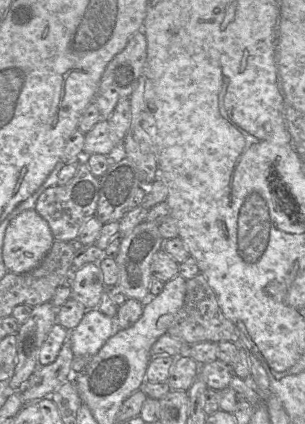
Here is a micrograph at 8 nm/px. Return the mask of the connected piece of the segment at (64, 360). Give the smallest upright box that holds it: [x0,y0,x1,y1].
[16,332,73,405]

